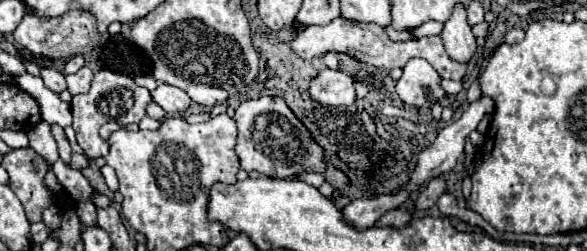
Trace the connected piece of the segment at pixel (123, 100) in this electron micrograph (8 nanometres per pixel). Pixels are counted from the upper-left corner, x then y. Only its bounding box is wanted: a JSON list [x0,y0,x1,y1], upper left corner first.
[71,69,151,157]

